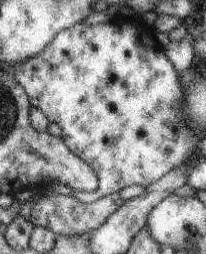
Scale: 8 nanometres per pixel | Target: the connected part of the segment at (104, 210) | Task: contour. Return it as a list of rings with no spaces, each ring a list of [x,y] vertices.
[[[118,193],[106,195],[93,203],[80,202],[76,196],[42,195],[33,206],[29,219],[36,227],[50,228],[57,235],[81,235],[100,228],[125,202]]]

